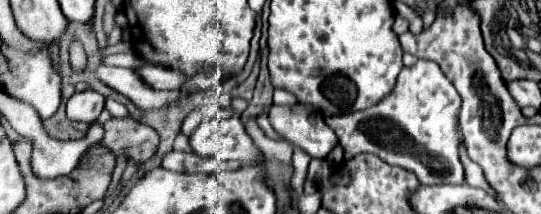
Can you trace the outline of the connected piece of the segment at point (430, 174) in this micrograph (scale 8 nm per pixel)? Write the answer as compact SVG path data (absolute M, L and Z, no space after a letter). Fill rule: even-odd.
M419 59L413 67L403 67L397 77L395 91L379 105L361 113L347 113L343 117L325 117L325 121L339 137L339 145L343 147L345 159L353 159L359 153L373 153L389 165L413 171L423 185L461 185L465 183L465 169L459 159L459 109L461 97L451 85L451 81L447 81L441 67L433 61Z

